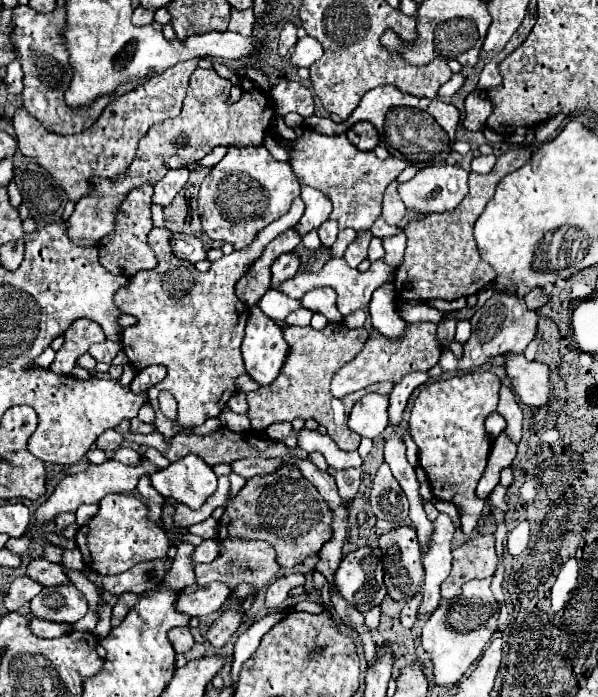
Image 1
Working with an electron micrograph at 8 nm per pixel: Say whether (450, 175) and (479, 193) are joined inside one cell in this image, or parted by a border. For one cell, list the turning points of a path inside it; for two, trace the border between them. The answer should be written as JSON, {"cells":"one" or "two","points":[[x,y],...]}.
{"cells":"two","points":[[419,218],[428,214],[454,210],[469,192],[469,170]]}

